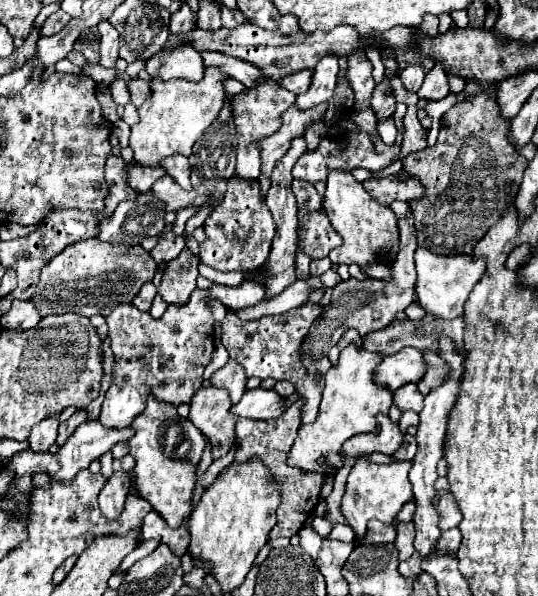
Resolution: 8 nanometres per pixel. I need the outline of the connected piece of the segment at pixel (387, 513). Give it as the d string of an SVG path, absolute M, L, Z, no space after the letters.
M357 459L355 467L349 473L347 491L341 503L341 511L357 537L363 537L365 527L371 519L379 519L381 523L389 525L395 519L395 515L401 511L401 507L407 501L411 501L411 483L407 479L409 469L411 469L411 461L377 465L367 459Z

